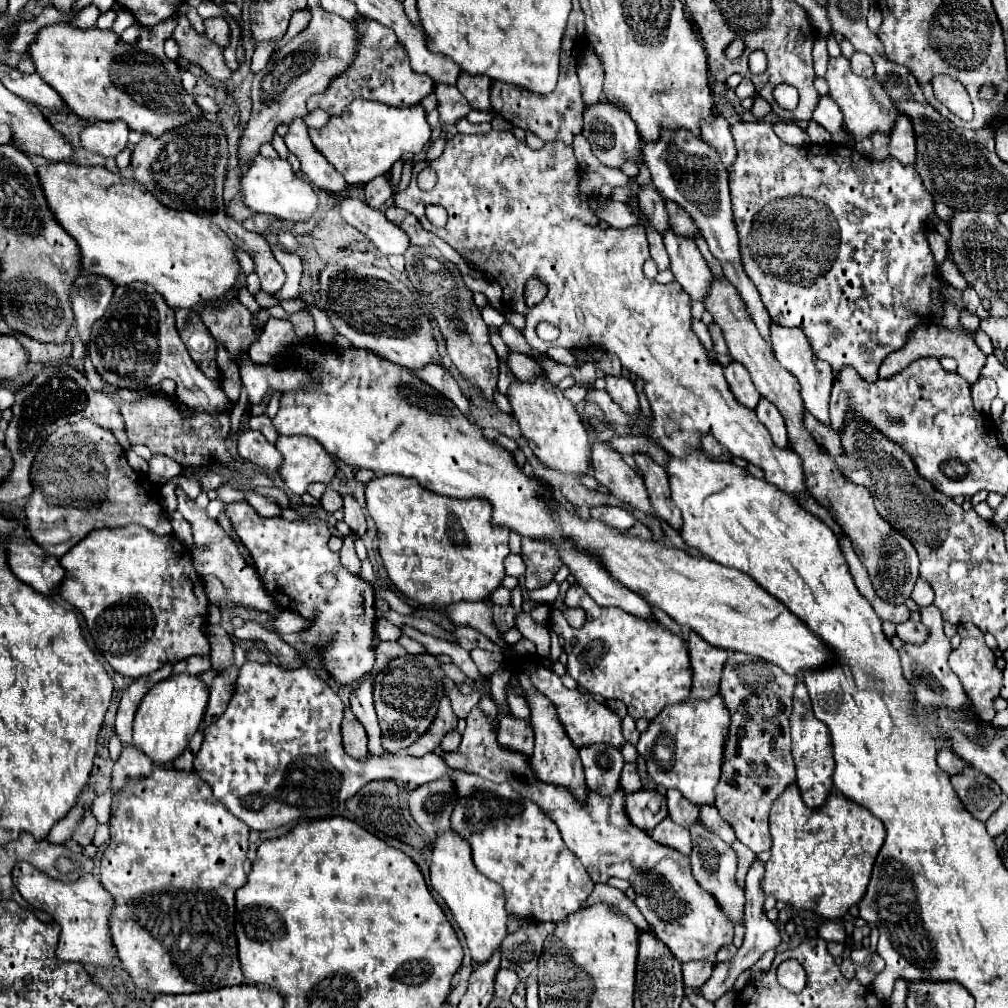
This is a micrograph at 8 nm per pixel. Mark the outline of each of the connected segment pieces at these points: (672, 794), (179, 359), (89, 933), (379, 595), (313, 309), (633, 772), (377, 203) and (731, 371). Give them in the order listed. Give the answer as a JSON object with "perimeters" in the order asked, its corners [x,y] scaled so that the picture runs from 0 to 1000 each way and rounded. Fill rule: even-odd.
{"perimeters":[[[[662,785],[662,799],[664,799],[664,811],[678,820],[684,820],[691,813],[691,801],[682,797],[674,785]]],[[[126,283],[114,287],[106,311],[92,320],[88,350],[100,376],[110,382],[128,386],[144,386],[144,384],[154,386],[160,376],[168,374],[176,380],[176,394],[193,408],[221,408],[221,404],[233,402],[221,390],[217,380],[203,374],[201,368],[197,374],[197,364],[193,378],[191,358],[176,330],[172,307],[166,305],[162,293],[158,291],[148,293],[144,289],[144,283]],[[189,384],[199,386],[199,390],[178,390],[178,386],[189,386]]],[[[19,854],[13,860],[13,876],[31,900],[45,902],[59,916],[61,930],[57,938],[57,949],[61,953],[76,953],[82,957],[92,955],[94,959],[100,961],[110,959],[114,951],[114,939],[110,936],[110,926],[108,926],[112,890],[102,882],[102,878],[90,866],[78,870],[72,876],[63,876],[37,864],[31,856]]],[[[372,579],[370,581],[370,587],[373,594],[380,594],[388,604],[396,606],[398,610],[408,610],[408,608],[412,608],[412,604],[410,604],[408,600],[404,600],[398,592],[394,592],[386,583]]],[[[311,302],[305,303],[303,308],[307,309],[312,315],[314,335],[317,338],[327,340],[333,329],[324,312]]],[[[620,757],[616,765],[616,783],[622,787],[630,787],[636,783],[636,773],[634,773],[630,757]]],[[[376,174],[362,184],[362,201],[370,207],[376,207],[378,203],[382,203],[382,199],[388,193],[390,193],[390,184],[388,184],[388,176],[384,174]]],[[[725,358],[717,366],[719,366],[719,376],[721,376],[727,392],[731,394],[731,398],[735,402],[743,404],[743,406],[749,406],[753,396],[755,396],[755,392],[749,386],[749,382],[747,382],[747,378],[743,374],[743,368],[735,360],[731,360],[731,358]]]]}

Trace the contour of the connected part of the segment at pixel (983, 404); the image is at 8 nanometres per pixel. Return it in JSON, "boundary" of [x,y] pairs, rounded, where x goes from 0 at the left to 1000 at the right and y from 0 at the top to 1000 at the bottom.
{"boundary":[[[971,376],[965,382],[965,398],[967,398],[967,406],[981,410],[981,402],[989,392],[989,384],[985,376]]]}

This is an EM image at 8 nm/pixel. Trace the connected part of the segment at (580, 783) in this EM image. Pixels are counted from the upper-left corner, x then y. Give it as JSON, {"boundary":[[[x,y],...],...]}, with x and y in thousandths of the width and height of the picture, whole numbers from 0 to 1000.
{"boundary":[[[515,670],[515,678],[523,689],[523,697],[527,703],[527,719],[531,723],[531,745],[527,749],[527,759],[533,771],[543,777],[564,781],[572,793],[582,791],[582,779],[580,779],[578,761],[576,761],[572,743],[566,737],[566,733],[563,733],[563,727],[559,725],[559,719],[555,717],[555,711],[551,709],[551,701],[547,701],[547,695],[541,689],[535,689],[535,686],[527,682],[527,674],[523,674],[523,670]]]}

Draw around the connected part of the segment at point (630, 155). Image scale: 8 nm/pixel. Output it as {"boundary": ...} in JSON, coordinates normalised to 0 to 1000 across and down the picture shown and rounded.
{"boundary":[[[594,100],[586,106],[580,106],[580,110],[578,110],[578,130],[576,132],[586,142],[586,148],[590,152],[590,156],[604,166],[612,166],[620,158],[632,158],[632,160],[636,158],[634,156],[634,132],[632,132],[630,120],[622,114],[622,110],[618,110],[610,102]]]}

